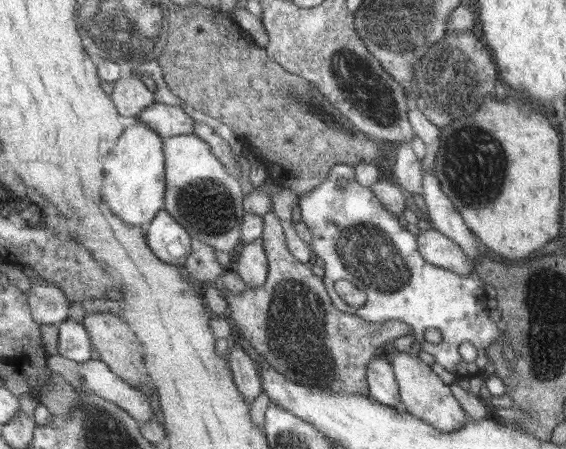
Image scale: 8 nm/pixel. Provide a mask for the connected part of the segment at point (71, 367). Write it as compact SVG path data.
M57 354L57 356L49 356L47 358L47 372L57 372L59 376L63 376L77 390L93 390L95 394L99 394L99 396L103 396L103 398L119 404L131 416L135 416L135 420L139 420L139 422L149 422L149 420L155 418L155 410L153 410L149 398L139 388L131 386L127 380L123 380L119 374L115 374L111 370L111 366L107 362L103 362L103 360L91 360L91 362L79 364L75 360L69 360L67 356Z

